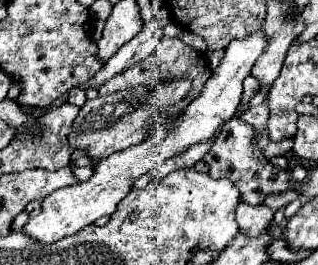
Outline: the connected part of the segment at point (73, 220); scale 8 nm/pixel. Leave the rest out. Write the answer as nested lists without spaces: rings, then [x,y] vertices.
[[[263,29],[251,33],[251,37],[245,37],[243,41],[239,41],[239,39],[231,41],[229,47],[225,49],[225,57],[223,57],[221,65],[211,73],[211,77],[205,83],[205,87],[201,89],[199,97],[195,97],[185,107],[185,111],[175,119],[175,123],[169,131],[161,129],[155,135],[147,137],[143,143],[133,145],[131,149],[113,153],[111,157],[99,161],[93,177],[87,179],[85,183],[77,183],[73,187],[51,193],[51,197],[47,197],[43,201],[43,211],[29,219],[29,223],[23,227],[23,233],[27,233],[29,237],[33,237],[41,243],[55,243],[67,235],[73,235],[73,233],[81,231],[83,227],[95,223],[99,217],[111,215],[117,209],[119,201],[129,195],[135,179],[153,171],[157,165],[165,163],[167,159],[187,151],[191,145],[211,139],[225,121],[229,121],[237,115],[237,109],[241,103],[241,93],[243,93],[243,79],[251,73],[251,65],[255,65],[257,57],[263,53],[265,47],[267,47],[267,39],[263,37]]]

